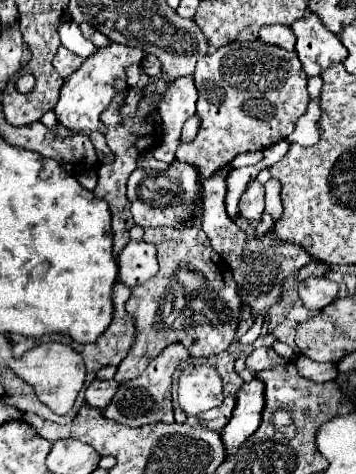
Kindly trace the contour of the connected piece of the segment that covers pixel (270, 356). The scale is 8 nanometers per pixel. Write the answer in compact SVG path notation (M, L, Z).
M259 347L259 349L255 349L255 351L249 355L249 359L247 359L247 367L249 367L253 373L265 371L265 369L273 369L273 367L285 365L285 363L289 363L289 359L279 357L279 355L277 355L273 349L269 349L269 347Z

